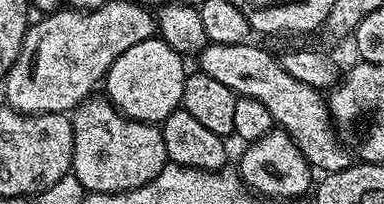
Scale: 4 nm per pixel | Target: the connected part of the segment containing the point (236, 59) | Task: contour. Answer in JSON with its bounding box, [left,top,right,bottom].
[199,41,351,174]

